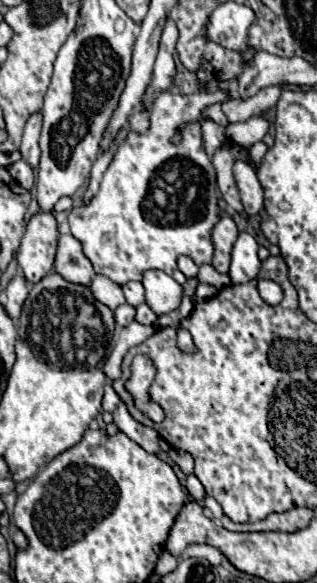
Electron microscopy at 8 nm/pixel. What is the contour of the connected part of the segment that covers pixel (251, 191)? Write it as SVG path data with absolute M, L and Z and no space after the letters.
M237 160L233 164L233 174L235 174L235 180L237 180L237 188L239 188L245 212L249 216L259 214L261 208L263 208L263 188L257 180L255 168L251 164L247 164L245 160Z

